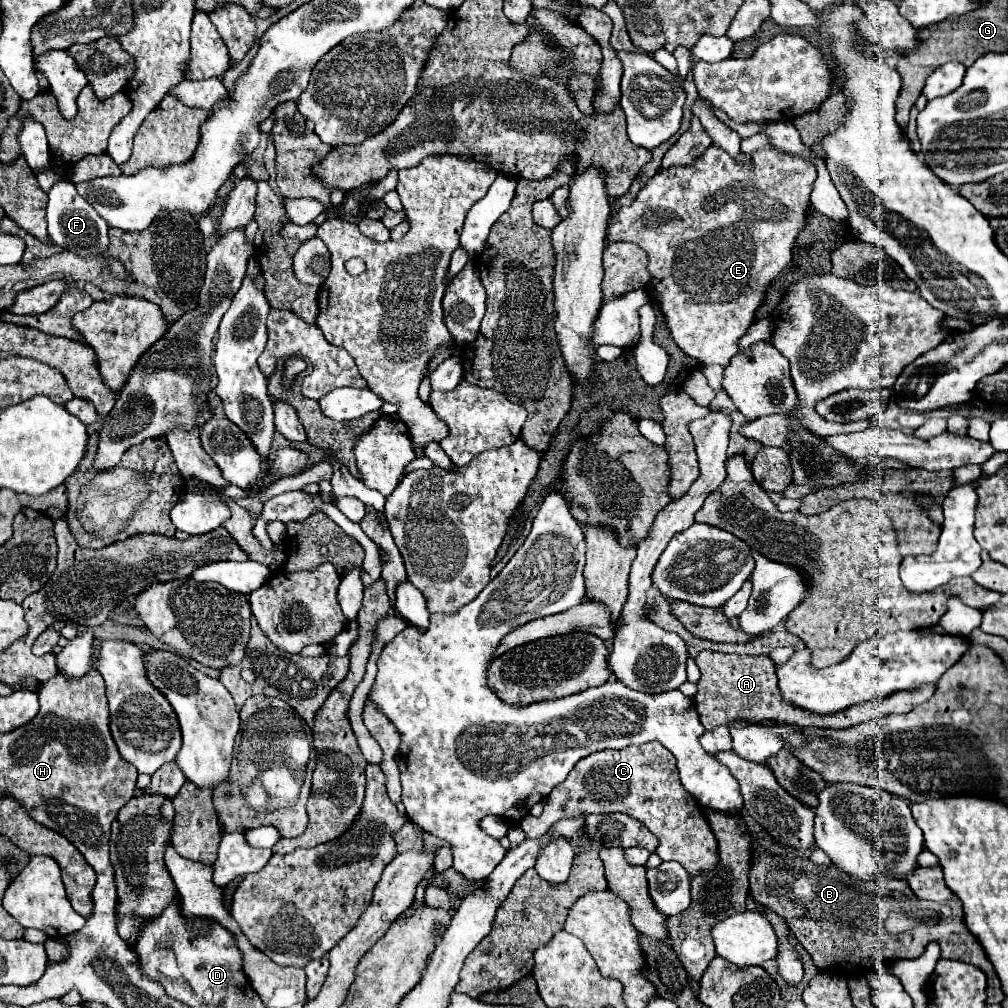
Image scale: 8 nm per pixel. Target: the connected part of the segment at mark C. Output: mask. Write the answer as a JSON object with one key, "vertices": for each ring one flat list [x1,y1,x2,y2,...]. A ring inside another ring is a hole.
{"vertices":[[649,742,643,746,627,746,623,750,603,750,589,754,575,764,567,780,553,788,543,804,545,808,539,818,525,816,519,822,527,838,537,838,545,834,553,822,579,816,583,812,623,812,645,824,659,838,655,852,663,860,679,862,689,876,711,872,711,868,715,868,719,862,717,840,707,824,707,818,699,810,699,804,693,800,693,796,683,790,675,756,663,748,663,744]]}

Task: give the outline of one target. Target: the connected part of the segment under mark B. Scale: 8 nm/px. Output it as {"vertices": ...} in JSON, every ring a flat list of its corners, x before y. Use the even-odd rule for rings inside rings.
{"vertices":[[761,852,757,862,751,864,749,896,787,922,819,972,851,978,855,976,855,968,871,972,871,962,875,968,885,968,901,958,917,958,929,942,939,942,941,958,963,960,985,972,987,1004,1003,1002,999,978,977,938,967,932,961,916,963,908,957,898,943,904,921,902,903,880,891,880,887,884,883,876,877,876,873,882,855,880,853,876,843,876,833,864,823,868,803,856,773,856,769,852],[879,892,891,898,891,912,879,910]]}

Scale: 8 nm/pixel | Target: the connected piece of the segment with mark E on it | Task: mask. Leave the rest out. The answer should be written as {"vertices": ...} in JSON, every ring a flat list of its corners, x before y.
{"vertices":[[711,144,689,166,661,168,637,198,609,220,607,228,609,242,631,242,645,250,651,272,647,296,663,308,675,344,687,356,723,368,737,354,737,342,753,324,753,314,761,306,767,286,791,264,791,248,805,226,809,194,817,178,815,162,799,154,765,148,749,154,749,158,751,164,739,164,723,148]]}

